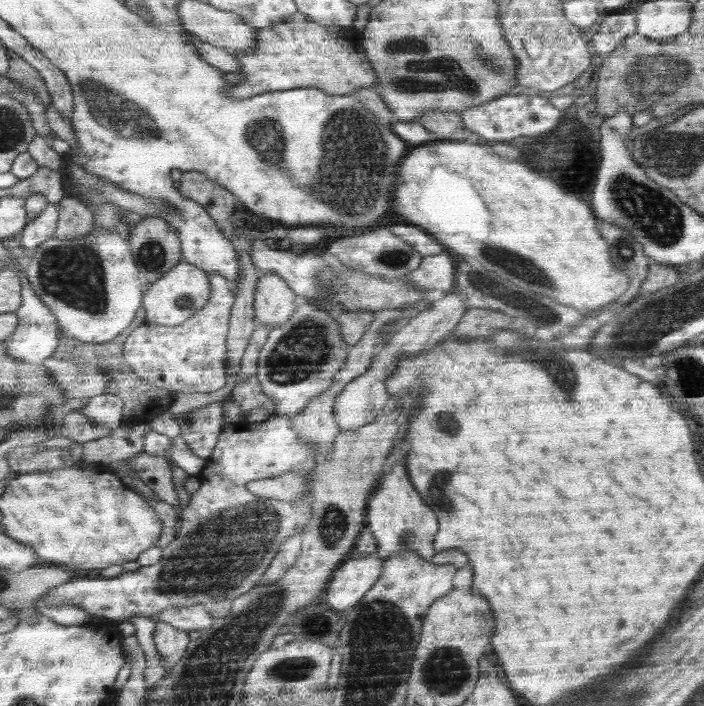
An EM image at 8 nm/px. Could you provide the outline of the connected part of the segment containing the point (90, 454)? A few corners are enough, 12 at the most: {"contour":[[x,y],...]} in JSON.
{"contour":[[151,423],[124,425],[86,442],[89,466],[110,466],[145,450]]}

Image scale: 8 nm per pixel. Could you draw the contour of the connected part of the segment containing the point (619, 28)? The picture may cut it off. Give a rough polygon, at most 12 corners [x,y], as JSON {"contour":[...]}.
{"contour":[[633,8],[605,13],[593,36],[605,57],[636,34]]}

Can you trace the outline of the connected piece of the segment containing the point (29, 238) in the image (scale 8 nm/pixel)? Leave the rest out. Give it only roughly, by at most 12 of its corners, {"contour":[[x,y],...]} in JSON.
{"contour":[[60,202],[50,203],[31,221],[21,238],[35,254],[55,236],[61,217]]}

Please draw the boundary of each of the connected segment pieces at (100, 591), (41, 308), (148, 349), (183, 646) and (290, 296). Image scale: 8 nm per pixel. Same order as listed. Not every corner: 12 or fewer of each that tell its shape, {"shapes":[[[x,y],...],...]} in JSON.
{"shapes":[[[289,415],[227,423],[158,564],[36,607],[123,622],[235,601],[312,508],[253,481],[312,470]],[[20,271],[24,304],[8,354],[43,364],[64,328]],[[218,271],[212,294],[173,327],[128,337],[135,374],[183,393],[226,384],[234,294]],[[164,622],[155,639],[163,658],[172,664],[183,658],[188,631]],[[274,271],[255,290],[256,319],[273,328],[290,318],[298,295]]]}

